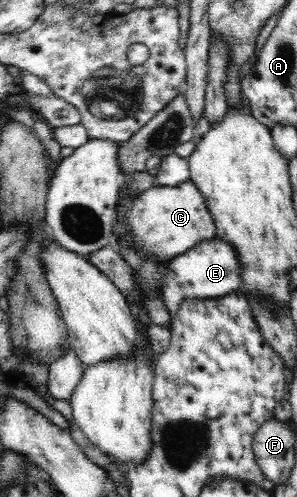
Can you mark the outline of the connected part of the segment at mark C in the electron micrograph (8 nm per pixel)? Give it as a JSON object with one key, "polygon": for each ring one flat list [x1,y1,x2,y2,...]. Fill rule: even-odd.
{"polygon":[[192,180,184,181,184,183,180,183,180,185,175,185,174,187,156,185,142,192,134,201,130,213,126,215,126,220,132,226,132,232,134,232,134,240,136,240,138,250,142,248,140,252,144,256,156,254,164,262,170,261,174,256,186,253,188,250,196,247,200,241,212,239,216,236,214,216,208,210,208,204,206,204,200,189,198,189,198,186]]}

